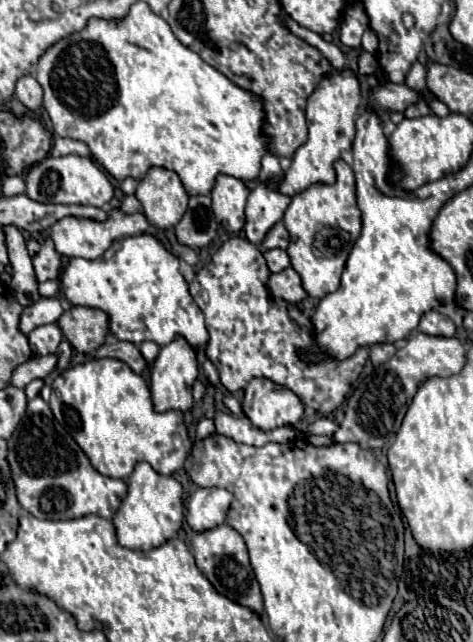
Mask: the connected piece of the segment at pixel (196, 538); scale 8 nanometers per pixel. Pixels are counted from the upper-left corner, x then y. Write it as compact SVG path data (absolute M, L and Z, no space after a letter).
M221 524L211 530L195 532L191 536L191 548L193 548L193 556L197 560L199 570L205 574L205 578L215 586L219 594L225 594L229 600L239 602L255 610L257 614L263 614L263 596L255 576L251 574L247 546L241 534L237 534L237 530L233 530L229 524Z

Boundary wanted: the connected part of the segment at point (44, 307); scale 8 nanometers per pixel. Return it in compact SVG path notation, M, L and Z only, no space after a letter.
M41 296L35 304L31 304L23 310L23 314L21 314L21 332L29 334L39 324L53 324L53 322L59 320L61 314L63 314L63 308L61 308L61 302L57 298Z

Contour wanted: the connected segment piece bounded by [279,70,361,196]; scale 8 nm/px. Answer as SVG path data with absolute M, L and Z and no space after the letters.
M349 70L333 72L323 78L323 82L317 86L317 90L307 100L309 140L291 158L291 166L285 172L285 178L279 186L281 194L295 196L303 192L305 188L309 188L311 184L333 184L335 182L333 164L341 158L343 150L351 150L359 106L361 106L359 80Z

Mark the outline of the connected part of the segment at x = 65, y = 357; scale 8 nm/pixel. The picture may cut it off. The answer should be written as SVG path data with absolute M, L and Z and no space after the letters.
M63 340L63 342L59 344L59 348L57 348L57 356L59 356L57 370L65 370L65 368L67 368L69 360L71 360L71 352L73 352L73 348L71 348L69 340Z

